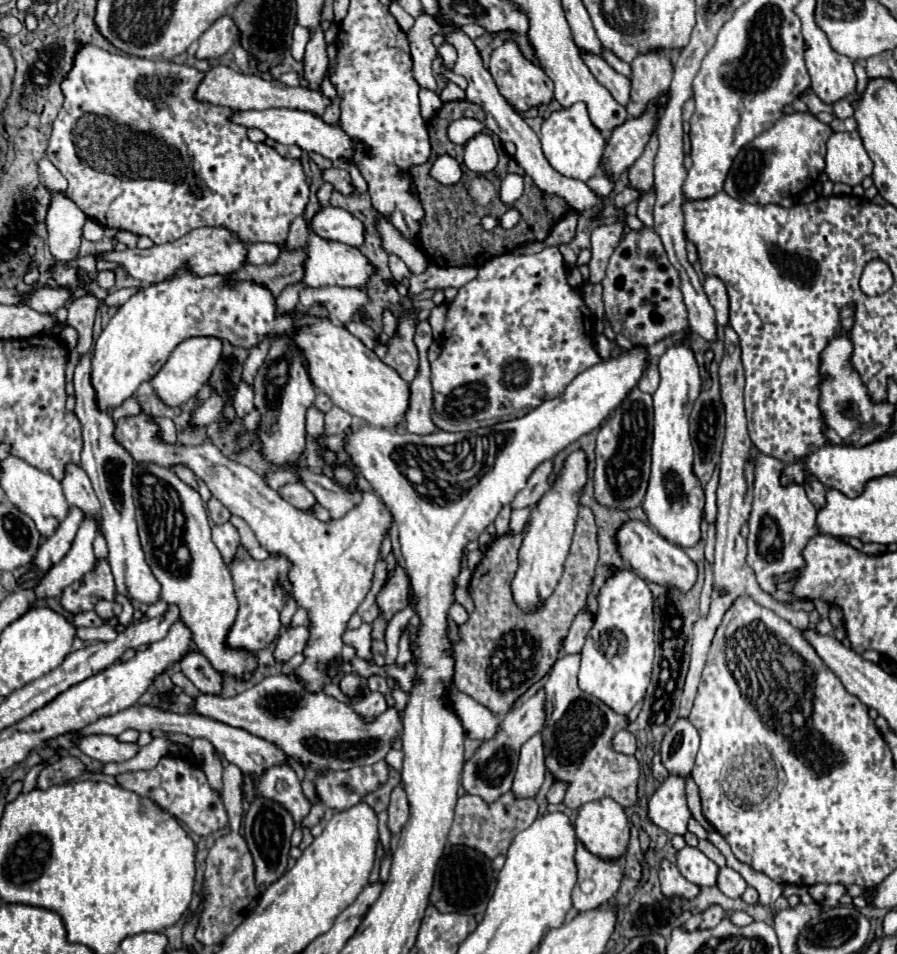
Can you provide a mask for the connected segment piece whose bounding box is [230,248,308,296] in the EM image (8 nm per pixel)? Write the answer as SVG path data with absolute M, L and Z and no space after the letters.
M282 250L280 260L270 266L252 266L246 264L240 268L240 272L230 274L232 280L250 280L266 286L274 296L278 296L286 286L296 284L304 278L304 262L306 262L306 250Z

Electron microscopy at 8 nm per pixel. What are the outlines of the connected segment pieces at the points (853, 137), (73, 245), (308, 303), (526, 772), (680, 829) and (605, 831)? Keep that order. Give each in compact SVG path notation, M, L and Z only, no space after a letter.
M834 132L828 138L824 172L832 182L844 182L848 186L858 186L872 174L872 160L858 132Z
M52 192L46 212L46 230L50 252L56 260L74 260L80 250L82 228L88 216L68 198L66 192Z
M324 286L324 288L302 288L300 304L302 308L312 308L320 304L328 310L330 318L346 324L354 318L358 308L364 308L370 302L368 294L358 288L340 288L340 286Z
M536 734L522 746L512 794L514 798L534 798L542 782L544 782L544 746L540 734Z
M668 776L648 802L648 814L654 824L670 834L686 834L690 810L686 806L684 778Z
M602 798L596 802L588 802L578 810L578 818L574 822L576 836L584 844L588 852L594 856L600 856L604 860L618 860L626 854L628 842L630 842L630 826L628 818L620 804L616 804L612 798Z

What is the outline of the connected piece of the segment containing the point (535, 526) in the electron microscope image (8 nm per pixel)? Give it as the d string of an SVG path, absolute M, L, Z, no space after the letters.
M584 450L572 452L564 460L564 468L556 474L556 480L552 482L550 490L530 510L526 532L518 550L518 570L512 580L514 602L526 614L536 612L542 606L542 602L554 592L558 580L562 578L564 562L570 550L574 524L578 516L580 494L584 492L584 486L588 482L586 466L588 466L586 452Z

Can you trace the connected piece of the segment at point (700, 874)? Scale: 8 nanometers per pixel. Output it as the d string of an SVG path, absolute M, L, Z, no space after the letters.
M684 846L682 850L676 852L676 866L680 870L680 874L700 886L714 886L716 884L716 872L718 866L704 856L698 848L692 846Z

